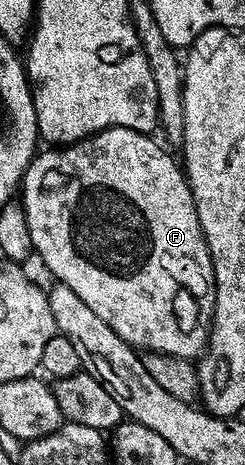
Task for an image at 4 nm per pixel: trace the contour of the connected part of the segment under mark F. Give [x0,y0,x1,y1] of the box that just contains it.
[20,127,216,360]

